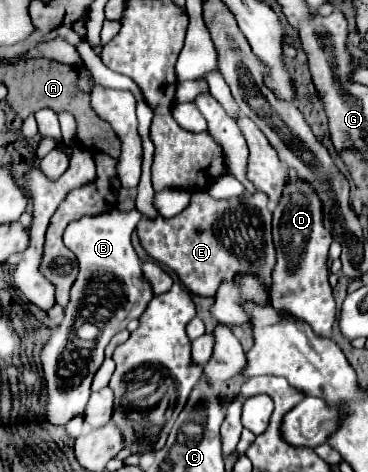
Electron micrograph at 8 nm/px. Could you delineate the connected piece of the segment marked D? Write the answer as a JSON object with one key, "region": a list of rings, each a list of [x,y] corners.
{"region":[[[291,179],[289,183],[291,185],[283,189],[283,197],[279,199],[273,211],[273,241],[277,249],[277,265],[273,269],[273,293],[271,293],[273,307],[291,313],[297,319],[307,321],[315,329],[315,333],[329,337],[337,313],[335,299],[329,285],[329,267],[327,267],[329,245],[333,243],[333,237],[331,233],[327,233],[327,227],[323,225],[323,203],[315,193],[315,189],[311,189],[311,183],[297,181],[297,179]]]}

